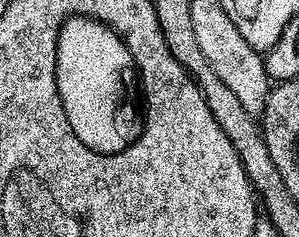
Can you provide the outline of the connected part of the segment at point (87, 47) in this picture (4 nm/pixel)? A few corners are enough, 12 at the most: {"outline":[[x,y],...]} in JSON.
{"outline":[[71,16],[58,93],[72,130],[110,156],[137,140],[128,46]]}

